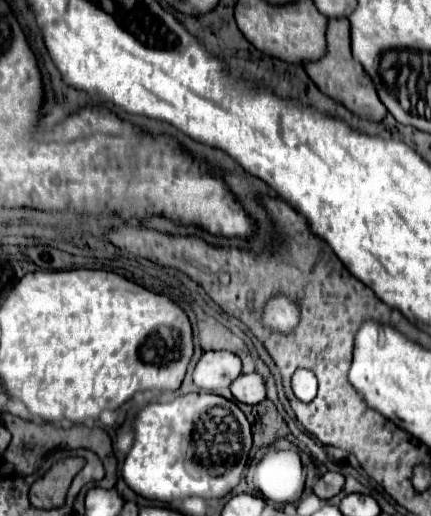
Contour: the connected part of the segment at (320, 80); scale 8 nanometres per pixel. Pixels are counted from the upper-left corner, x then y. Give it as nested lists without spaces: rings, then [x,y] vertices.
[[[345,17],[329,19],[325,37],[327,37],[327,51],[325,51],[325,55],[321,59],[317,59],[317,61],[305,61],[303,63],[307,75],[313,79],[313,83],[325,95],[341,101],[349,111],[353,111],[353,113],[357,113],[359,117],[365,117],[365,119],[381,121],[385,117],[387,109],[379,101],[379,97],[377,97],[377,93],[373,89],[373,83],[369,81],[369,75],[351,57],[351,49],[349,49],[349,21]]]

